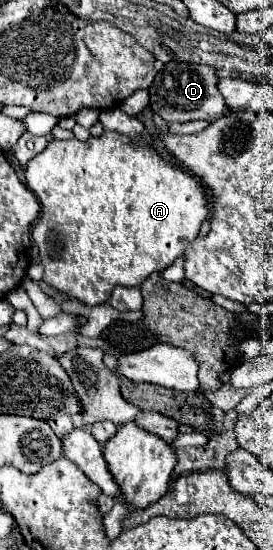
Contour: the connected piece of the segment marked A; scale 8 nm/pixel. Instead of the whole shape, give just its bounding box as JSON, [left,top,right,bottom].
[25,130,209,306]

